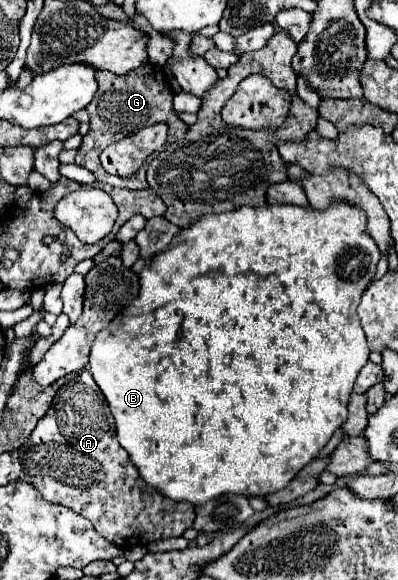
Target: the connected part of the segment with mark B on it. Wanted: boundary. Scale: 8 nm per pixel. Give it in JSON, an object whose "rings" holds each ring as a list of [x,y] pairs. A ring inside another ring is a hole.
{"rings":[[[333,201],[333,205],[325,211],[297,205],[263,205],[241,207],[229,213],[207,213],[187,229],[181,229],[181,233],[171,241],[169,249],[157,253],[147,265],[147,271],[139,273],[137,299],[133,299],[111,321],[111,325],[95,337],[89,373],[109,403],[109,409],[115,417],[119,443],[129,453],[129,459],[139,469],[145,483],[155,485],[173,501],[189,501],[193,505],[205,503],[223,493],[265,497],[289,485],[289,481],[311,459],[315,459],[315,455],[347,419],[347,403],[353,383],[369,359],[365,333],[355,311],[361,293],[375,275],[381,253],[373,237],[369,237],[365,225],[365,213],[347,201]],[[271,277],[281,277],[281,285],[273,287],[277,281],[271,281]]]}

